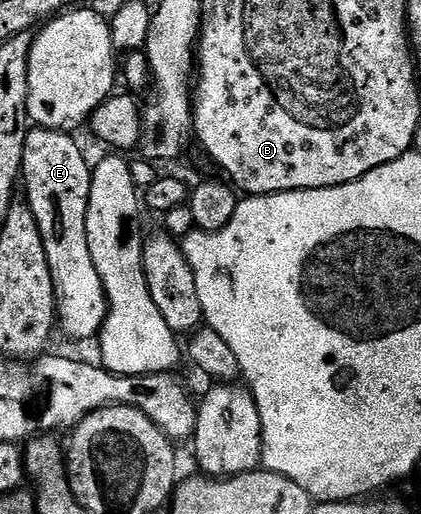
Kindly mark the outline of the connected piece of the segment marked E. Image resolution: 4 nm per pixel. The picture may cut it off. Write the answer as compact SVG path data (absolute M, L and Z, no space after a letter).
M46 127L30 130L27 141L23 145L23 180L24 198L31 213L35 213L35 221L39 225L39 233L43 237L43 249L47 253L47 265L51 269L51 281L55 289L57 302L57 323L65 330L69 339L98 338L100 329L105 323L105 314L109 312L109 302L103 289L103 281L99 281L99 273L95 269L95 261L91 261L91 249L87 246L87 205L91 197L91 181L93 167L85 160L79 144L73 140L72 134L64 131L49 131Z

